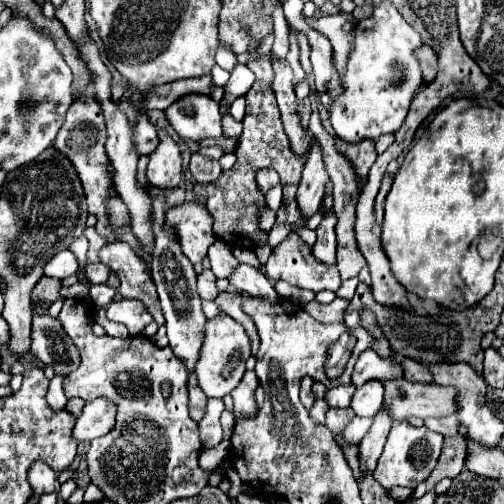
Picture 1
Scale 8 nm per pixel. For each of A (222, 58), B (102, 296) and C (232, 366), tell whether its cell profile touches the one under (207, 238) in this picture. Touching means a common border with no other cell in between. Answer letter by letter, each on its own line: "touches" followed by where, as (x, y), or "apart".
A: apart
B: apart
C: apart

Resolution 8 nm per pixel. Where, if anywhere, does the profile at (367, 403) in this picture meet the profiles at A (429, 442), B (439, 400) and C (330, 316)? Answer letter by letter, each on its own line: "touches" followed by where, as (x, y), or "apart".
A: apart
B: touches (384, 393)
C: apart

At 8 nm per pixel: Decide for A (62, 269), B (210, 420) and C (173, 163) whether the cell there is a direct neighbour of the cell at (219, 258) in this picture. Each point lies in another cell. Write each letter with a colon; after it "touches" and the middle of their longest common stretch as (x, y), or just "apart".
A: apart
B: apart
C: apart

